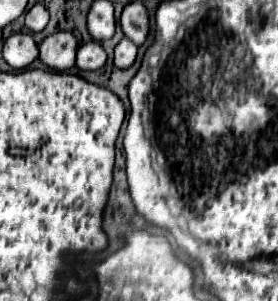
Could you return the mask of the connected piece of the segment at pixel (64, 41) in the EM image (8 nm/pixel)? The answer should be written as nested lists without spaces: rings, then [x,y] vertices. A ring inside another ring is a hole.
[[[60,31],[40,43],[40,61],[56,71],[66,71],[76,65],[78,41],[72,33]]]

